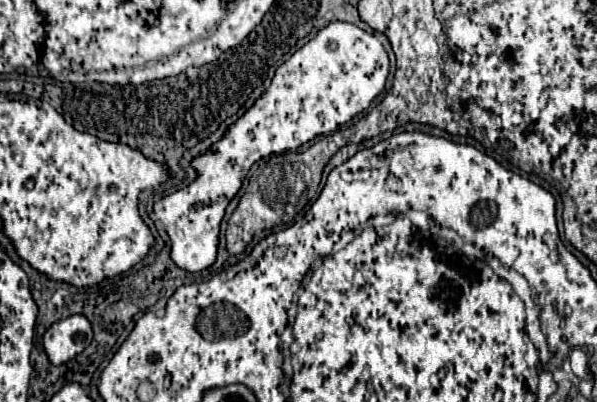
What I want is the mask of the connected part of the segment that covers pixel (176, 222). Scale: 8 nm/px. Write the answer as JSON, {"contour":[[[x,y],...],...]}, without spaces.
{"contour":[[[330,22],[326,28],[318,32],[308,44],[304,44],[298,52],[294,52],[274,74],[270,86],[262,92],[262,96],[228,128],[226,136],[212,144],[204,154],[192,160],[192,168],[196,170],[196,180],[188,188],[180,188],[168,196],[162,196],[154,202],[154,214],[164,224],[170,242],[172,242],[172,260],[176,266],[188,272],[200,272],[214,264],[218,250],[218,234],[220,222],[224,218],[224,210],[234,194],[240,190],[244,176],[250,166],[264,156],[274,152],[296,150],[302,144],[314,140],[316,136],[330,134],[338,126],[352,120],[358,112],[366,110],[370,102],[384,90],[388,78],[390,62],[384,46],[374,34],[364,32],[362,28],[350,22]]]}

